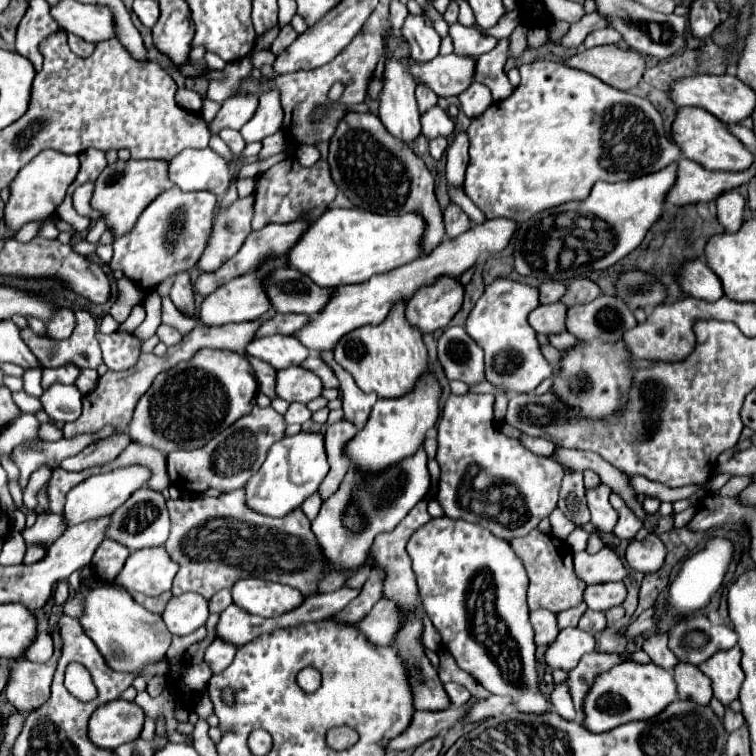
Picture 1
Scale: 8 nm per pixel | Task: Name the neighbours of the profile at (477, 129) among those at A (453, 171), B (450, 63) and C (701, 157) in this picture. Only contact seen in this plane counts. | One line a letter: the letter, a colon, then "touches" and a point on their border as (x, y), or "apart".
A: touches (468, 159)
B: apart
C: touches (677, 145)

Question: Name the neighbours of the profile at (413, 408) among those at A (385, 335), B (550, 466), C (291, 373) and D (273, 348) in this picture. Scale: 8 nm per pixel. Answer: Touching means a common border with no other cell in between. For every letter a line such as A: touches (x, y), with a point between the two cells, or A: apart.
A: touches (407, 390)
B: touches (437, 420)
C: apart
D: apart

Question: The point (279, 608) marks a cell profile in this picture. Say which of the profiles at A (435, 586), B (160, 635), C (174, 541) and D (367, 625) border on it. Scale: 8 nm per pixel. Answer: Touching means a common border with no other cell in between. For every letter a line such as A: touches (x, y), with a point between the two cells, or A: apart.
A: apart
B: apart
C: touches (273, 581)
D: apart

